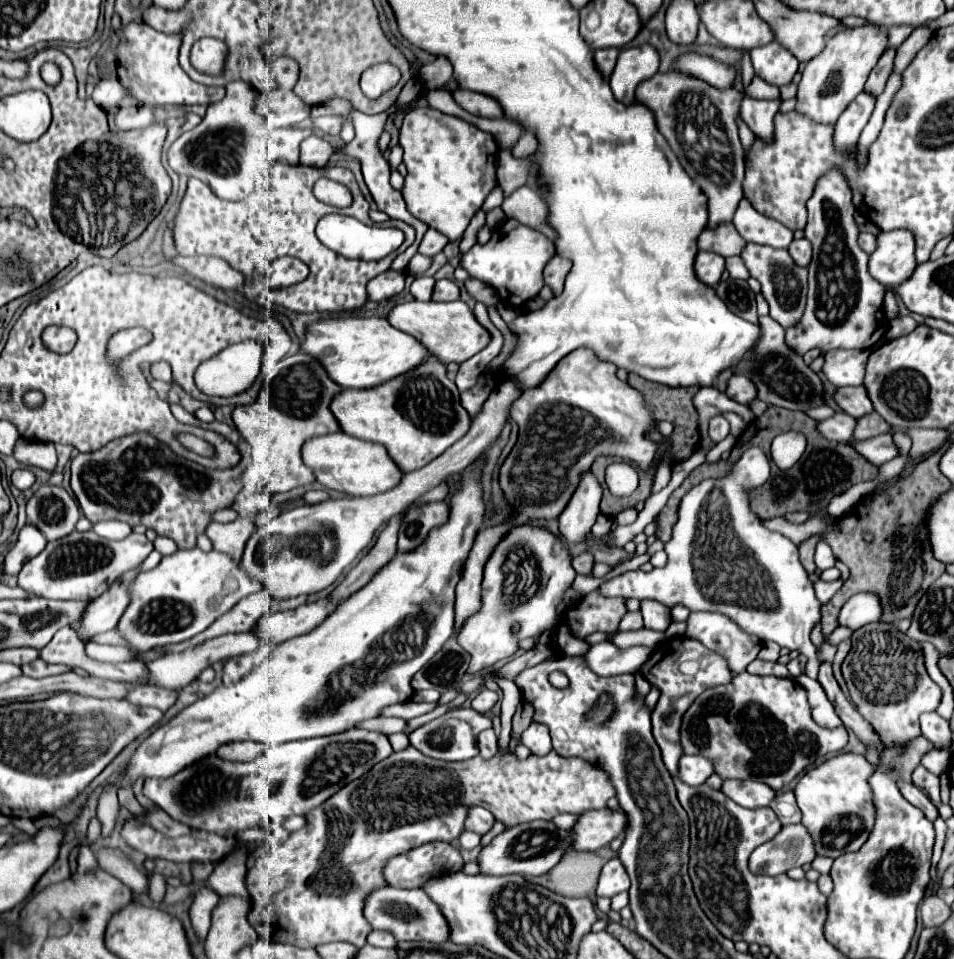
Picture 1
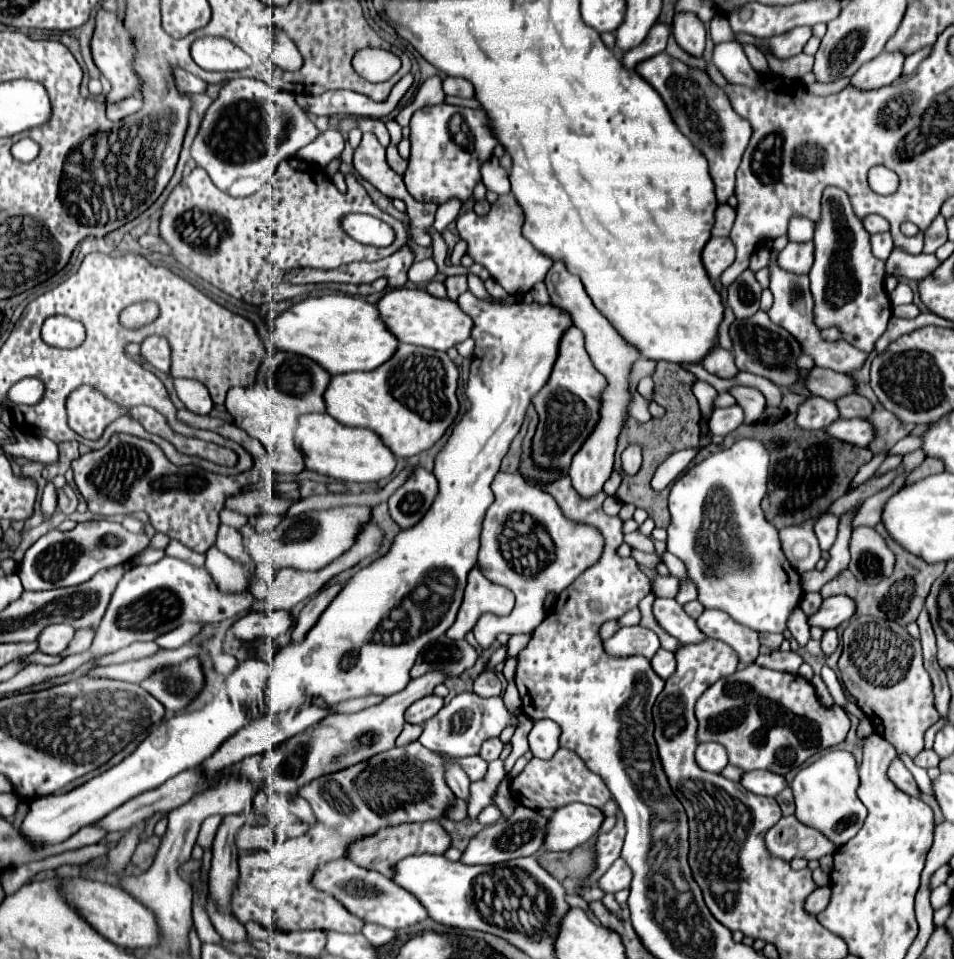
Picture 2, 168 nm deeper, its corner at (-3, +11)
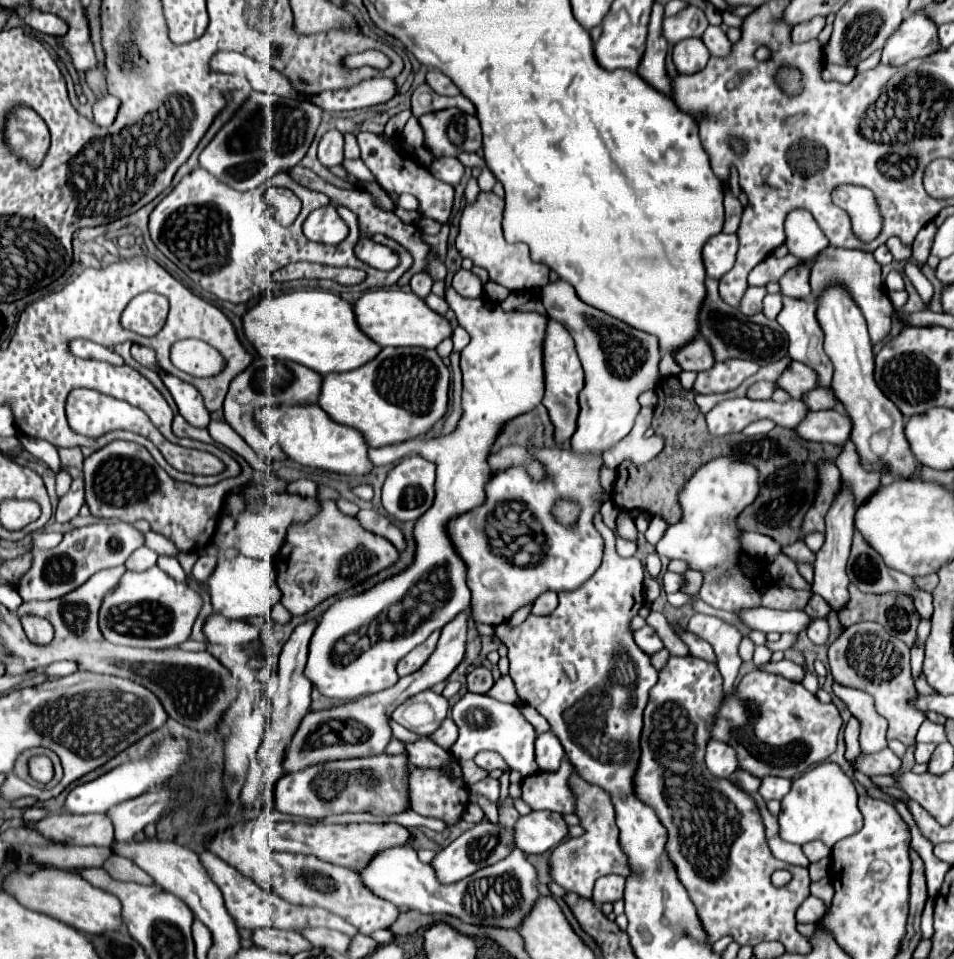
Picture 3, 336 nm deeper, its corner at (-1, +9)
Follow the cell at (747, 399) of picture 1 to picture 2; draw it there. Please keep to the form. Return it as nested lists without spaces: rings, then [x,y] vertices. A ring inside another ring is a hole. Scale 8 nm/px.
[[[715,345],[715,349],[711,349],[711,355],[707,353],[707,357],[703,357],[701,365],[717,375],[717,377],[723,377],[723,379],[729,379],[729,377],[735,377],[737,375],[737,367],[735,367],[735,361],[733,361],[733,355],[725,349],[721,349],[719,345]]]

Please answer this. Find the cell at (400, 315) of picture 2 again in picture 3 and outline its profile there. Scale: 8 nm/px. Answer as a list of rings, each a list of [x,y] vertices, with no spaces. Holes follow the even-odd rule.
[[[379,289],[379,291],[365,293],[355,303],[355,315],[359,319],[359,327],[381,347],[435,349],[441,341],[453,335],[453,329],[447,317],[429,309],[419,295],[405,293],[401,289]]]

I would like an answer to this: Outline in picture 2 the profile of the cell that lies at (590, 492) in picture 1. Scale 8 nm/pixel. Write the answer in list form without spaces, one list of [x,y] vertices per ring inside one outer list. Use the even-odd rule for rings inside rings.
[[[559,261],[553,263],[553,267],[549,269],[549,273],[545,277],[545,285],[547,285],[549,297],[551,297],[551,305],[565,311],[571,317],[571,323],[583,331],[585,349],[587,349],[595,369],[599,373],[603,373],[603,377],[607,379],[607,387],[601,393],[599,421],[597,421],[595,429],[591,431],[591,437],[587,437],[587,441],[575,453],[575,457],[569,465],[569,471],[567,471],[573,481],[573,489],[581,497],[591,497],[603,489],[603,483],[609,479],[609,475],[613,471],[617,437],[629,417],[629,405],[633,399],[633,395],[629,391],[629,377],[631,377],[633,363],[641,359],[641,353],[639,353],[639,349],[635,349],[633,345],[623,341],[623,337],[615,331],[615,327],[595,309],[589,295],[585,293],[583,283],[579,281],[579,277],[571,275],[563,263],[559,263]]]

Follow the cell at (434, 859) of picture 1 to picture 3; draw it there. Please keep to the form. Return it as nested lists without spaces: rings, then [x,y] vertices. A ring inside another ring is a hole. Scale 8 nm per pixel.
[[[279,823],[277,835],[273,839],[275,851],[287,851],[287,853],[311,853],[319,859],[325,859],[329,863],[363,871],[371,859],[389,849],[389,847],[403,847],[411,845],[413,835],[407,827],[399,823],[349,823],[349,825],[305,825],[305,823]]]

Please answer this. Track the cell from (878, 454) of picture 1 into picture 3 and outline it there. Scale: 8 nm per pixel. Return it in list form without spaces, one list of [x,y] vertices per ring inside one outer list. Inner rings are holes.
[[[811,411],[809,419],[797,427],[797,433],[807,441],[843,445],[851,439],[851,429],[853,425],[847,415],[837,411]]]

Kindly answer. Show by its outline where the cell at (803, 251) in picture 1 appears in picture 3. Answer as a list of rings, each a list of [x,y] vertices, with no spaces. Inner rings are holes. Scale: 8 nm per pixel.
[[[805,263],[791,267],[783,273],[783,277],[779,279],[781,285],[781,293],[789,295],[789,297],[797,297],[797,299],[807,299],[811,295],[811,287],[809,287],[809,267]]]

